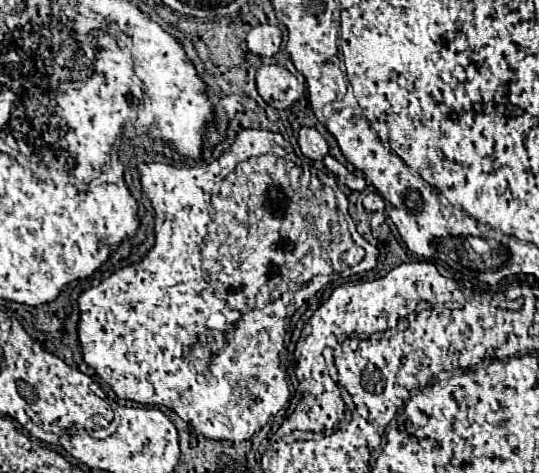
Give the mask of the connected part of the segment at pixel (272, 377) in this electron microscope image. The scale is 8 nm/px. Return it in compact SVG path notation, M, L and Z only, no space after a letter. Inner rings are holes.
M253 128L237 132L233 144L215 162L209 162L205 166L171 166L163 162L139 164L137 172L141 188L155 212L155 244L143 256L141 262L115 270L99 286L91 286L85 292L81 292L77 300L79 306L77 340L81 346L83 362L91 366L95 374L111 386L117 398L139 402L145 406L165 406L173 410L179 418L183 418L197 434L211 440L229 440L229 442L249 440L257 430L261 430L267 424L271 416L275 416L289 402L291 392L285 380L286 372L279 366L279 352L283 348L283 336L287 334L290 318L298 308L307 304L330 282L363 272L363 260L361 260L357 266L347 268L341 274L315 276L298 292L287 292L274 301L269 299L267 306L253 308L245 314L241 314L237 308L229 308L225 301L213 294L209 282L205 282L205 278L201 275L201 266L205 266L205 262L201 262L201 250L205 250L203 236L211 222L211 214L215 212L211 204L213 186L217 186L221 178L229 176L235 170L237 162L245 162L245 158L257 154L281 154L281 158L299 166L302 164L300 158L293 152L291 144L281 134ZM225 330L227 330L225 346L209 356L215 344L215 334L219 336Z

